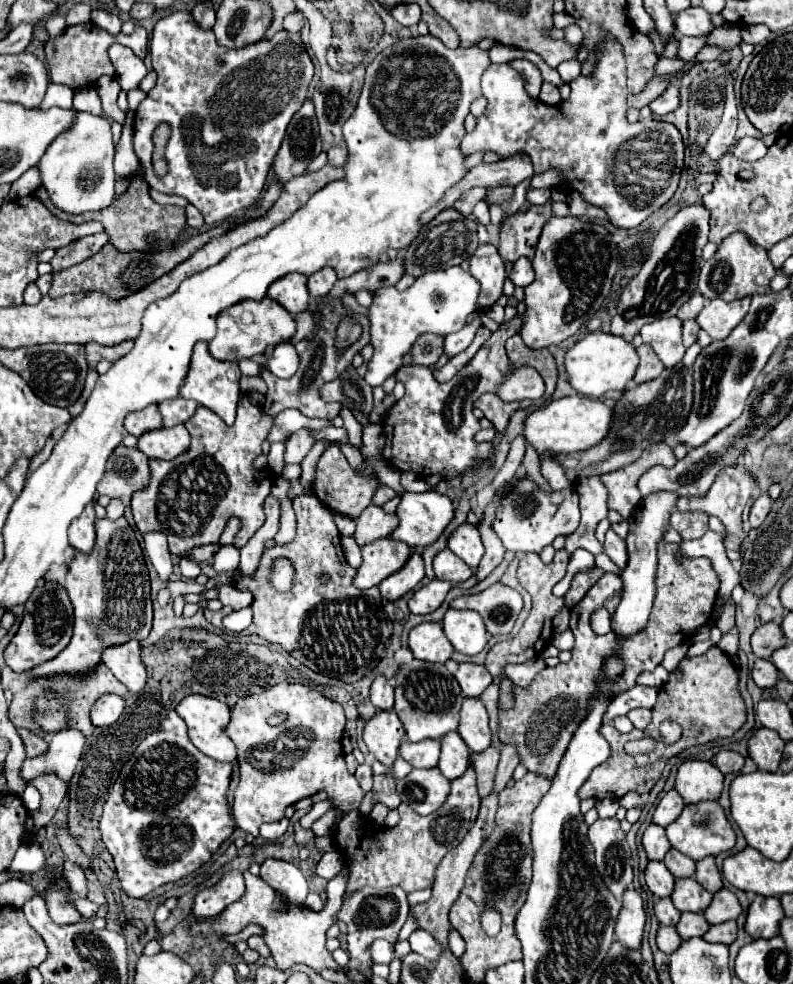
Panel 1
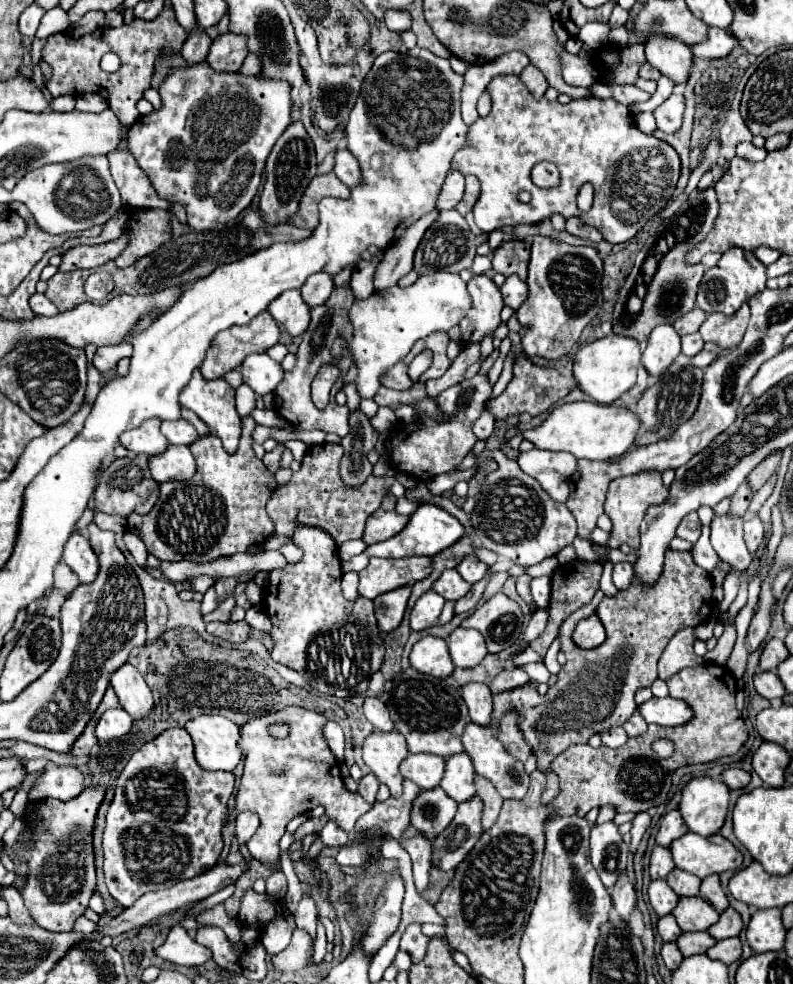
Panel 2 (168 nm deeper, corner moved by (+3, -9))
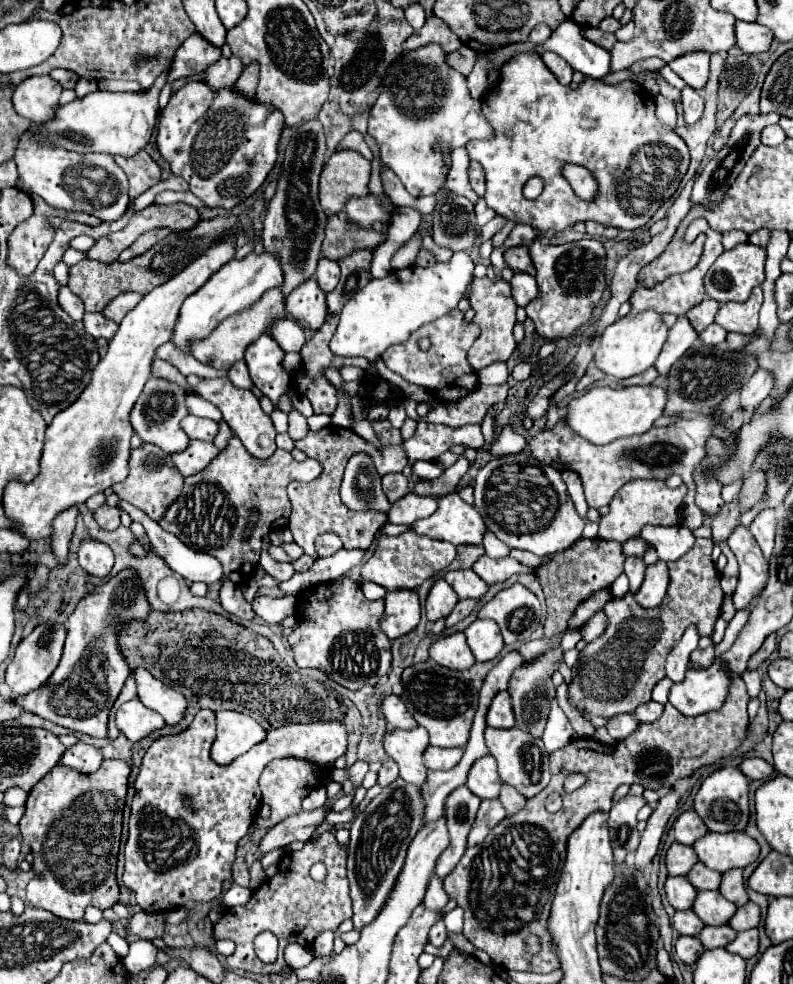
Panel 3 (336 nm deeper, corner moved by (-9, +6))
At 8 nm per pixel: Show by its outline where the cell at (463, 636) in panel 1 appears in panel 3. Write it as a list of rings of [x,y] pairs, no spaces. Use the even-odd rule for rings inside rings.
[[[478,618],[464,630],[464,634],[466,634],[468,646],[478,662],[486,662],[486,660],[496,658],[504,646],[500,628],[494,620]]]

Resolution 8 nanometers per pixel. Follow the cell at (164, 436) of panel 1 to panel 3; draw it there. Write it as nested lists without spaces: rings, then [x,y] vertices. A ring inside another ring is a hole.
[[[190,440],[186,450],[172,454],[172,460],[182,476],[192,476],[194,472],[200,472],[202,468],[206,468],[206,464],[214,460],[214,456],[218,456],[218,448],[212,442]]]

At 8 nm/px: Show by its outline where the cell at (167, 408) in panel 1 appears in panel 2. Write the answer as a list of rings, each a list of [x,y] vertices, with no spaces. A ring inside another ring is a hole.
[[[184,419],[162,421],[162,435],[172,445],[190,445],[190,443],[194,443],[198,439],[196,429],[188,421],[184,421]]]

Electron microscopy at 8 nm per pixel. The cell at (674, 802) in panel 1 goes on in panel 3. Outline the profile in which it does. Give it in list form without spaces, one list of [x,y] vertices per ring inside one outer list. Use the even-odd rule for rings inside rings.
[[[694,810],[682,812],[674,822],[674,838],[680,844],[692,846],[694,840],[698,840],[698,836],[704,834],[706,834],[706,824],[700,820],[700,816]]]

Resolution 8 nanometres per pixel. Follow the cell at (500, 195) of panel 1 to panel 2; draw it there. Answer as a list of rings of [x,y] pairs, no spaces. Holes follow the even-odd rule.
[[[516,75],[494,77],[486,91],[492,97],[492,111],[470,125],[470,147],[458,151],[452,159],[452,169],[460,171],[462,175],[476,175],[480,181],[480,197],[474,205],[474,219],[484,233],[490,233],[496,227],[504,225],[536,225],[558,213],[564,219],[578,217],[586,225],[596,227],[608,243],[626,243],[672,199],[676,181],[680,177],[678,153],[674,151],[674,147],[656,139],[654,135],[644,135],[632,121],[630,109],[616,99],[572,99],[568,105],[548,99],[536,101]],[[538,161],[550,161],[558,167],[558,187],[542,189],[530,181],[530,171]],[[584,183],[592,183],[594,187],[594,205],[586,213],[576,207],[576,195]],[[520,191],[528,191],[532,195],[532,201],[520,203]]]

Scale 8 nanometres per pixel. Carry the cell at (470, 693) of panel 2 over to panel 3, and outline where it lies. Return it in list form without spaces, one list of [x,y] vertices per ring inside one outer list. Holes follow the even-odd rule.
[[[498,692],[488,708],[488,726],[492,728],[512,728],[514,726],[514,714],[512,714],[512,704],[508,692]]]

